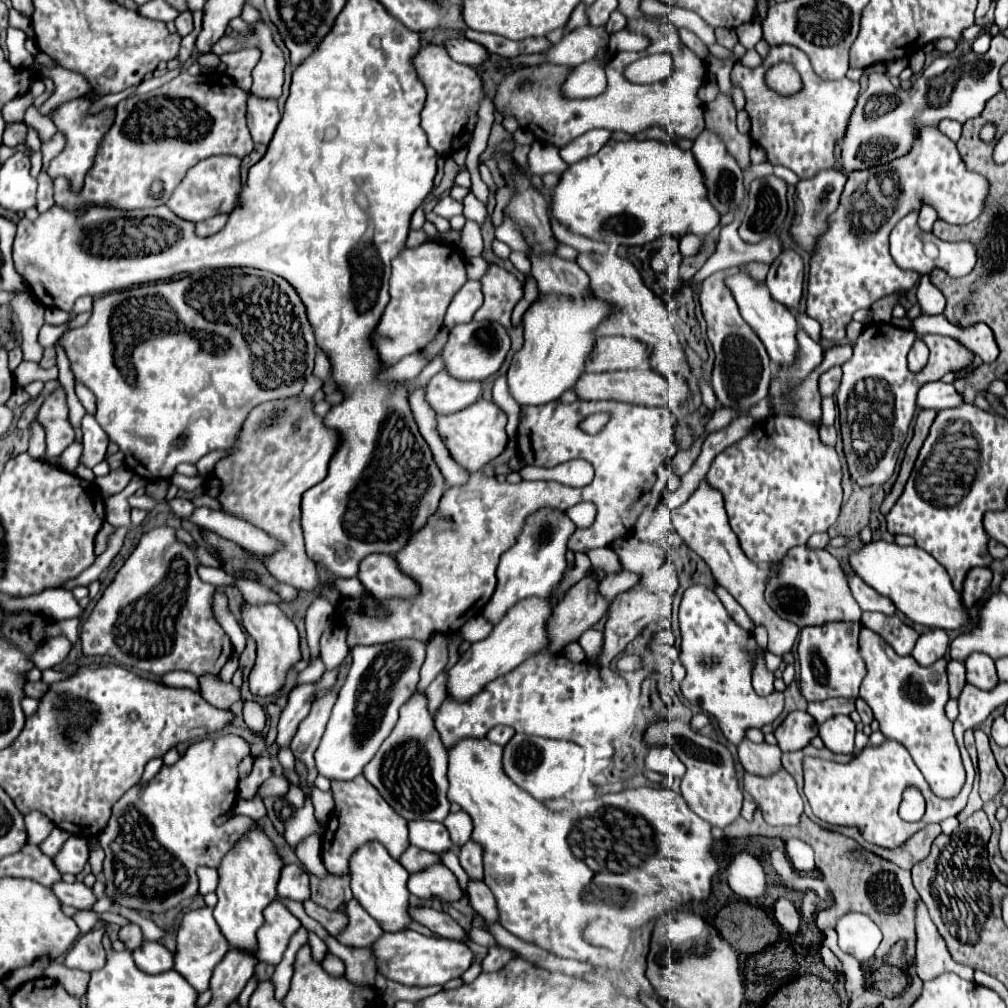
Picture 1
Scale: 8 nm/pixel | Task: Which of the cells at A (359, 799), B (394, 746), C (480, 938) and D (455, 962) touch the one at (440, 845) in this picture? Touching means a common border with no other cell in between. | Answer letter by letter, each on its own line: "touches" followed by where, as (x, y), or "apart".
A: touches (408, 833)
B: touches (425, 819)
C: apart
D: apart

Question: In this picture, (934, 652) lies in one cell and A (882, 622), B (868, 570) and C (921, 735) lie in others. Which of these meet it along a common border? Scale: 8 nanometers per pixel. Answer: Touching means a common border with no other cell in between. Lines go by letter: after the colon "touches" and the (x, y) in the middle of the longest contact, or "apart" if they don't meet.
A: touches (916, 643)
B: touches (936, 628)
C: touches (924, 665)

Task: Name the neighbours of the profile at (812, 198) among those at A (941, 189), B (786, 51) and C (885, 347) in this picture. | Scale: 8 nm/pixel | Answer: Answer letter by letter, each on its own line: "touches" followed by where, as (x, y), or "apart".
A: touches (831, 214)
B: touches (817, 172)
C: apart

